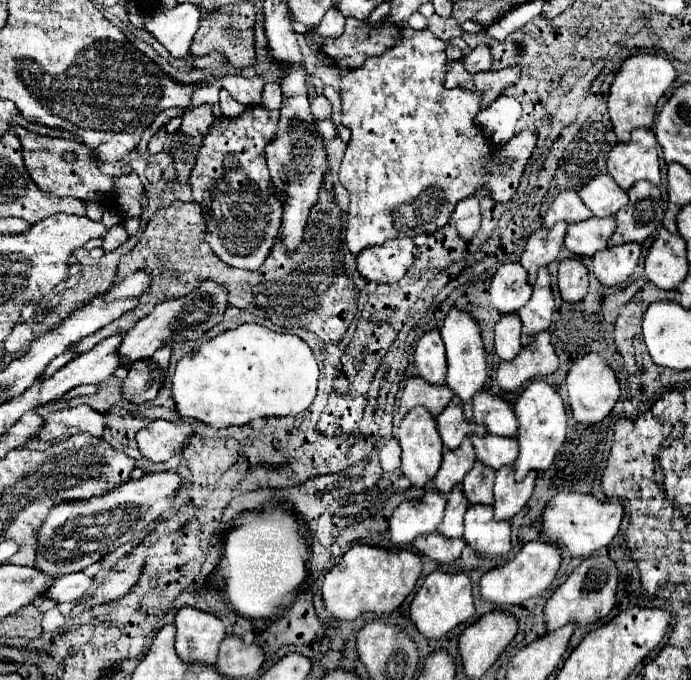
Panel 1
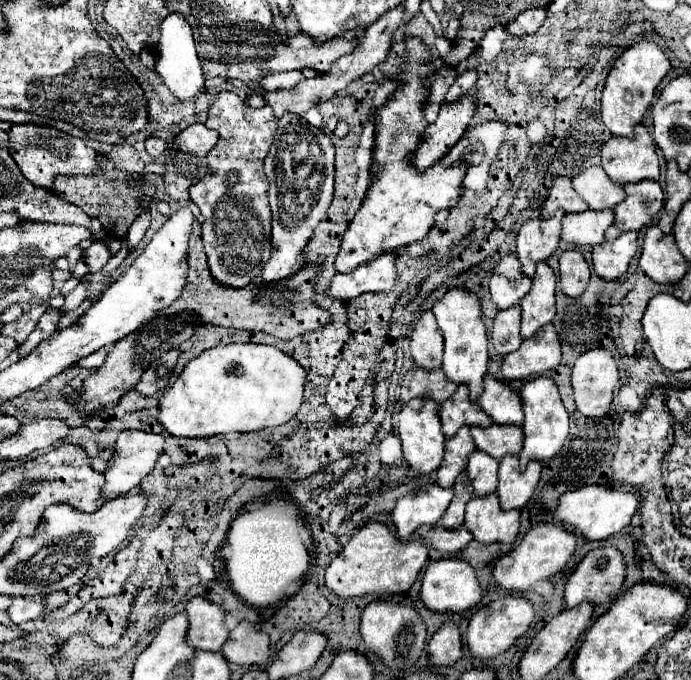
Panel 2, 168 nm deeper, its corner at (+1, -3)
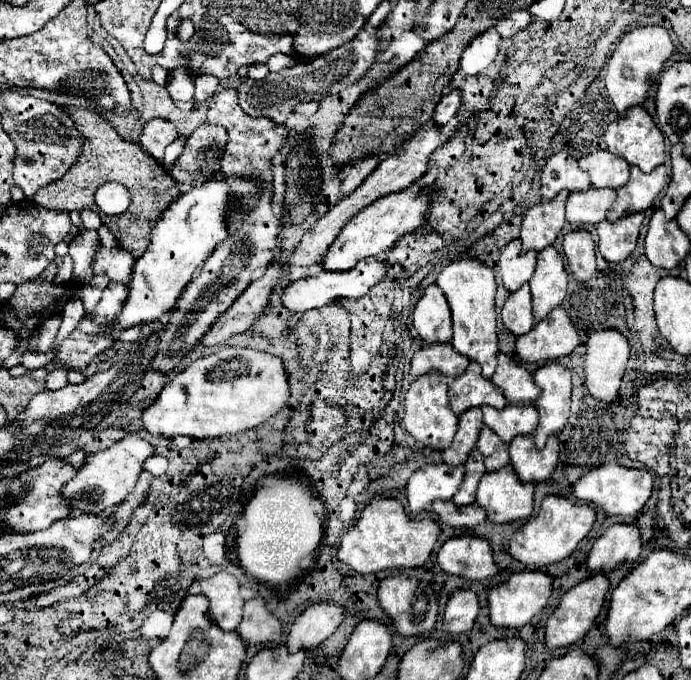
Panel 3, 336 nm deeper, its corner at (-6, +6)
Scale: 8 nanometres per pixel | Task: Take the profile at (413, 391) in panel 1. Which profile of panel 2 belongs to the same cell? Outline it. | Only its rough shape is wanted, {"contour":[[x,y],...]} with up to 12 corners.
{"contour":[[414,367],[402,381],[400,401],[450,399],[456,385],[442,369]]}

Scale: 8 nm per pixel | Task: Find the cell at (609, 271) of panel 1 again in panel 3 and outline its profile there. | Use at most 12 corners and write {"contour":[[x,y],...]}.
{"contour":[[643,214],[597,224],[599,252],[623,262],[635,248]]}

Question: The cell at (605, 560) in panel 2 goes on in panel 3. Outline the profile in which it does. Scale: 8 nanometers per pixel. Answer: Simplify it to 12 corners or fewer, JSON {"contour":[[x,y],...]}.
{"contour":[[613,524],[595,540],[587,558],[591,574],[635,562],[641,532]]}

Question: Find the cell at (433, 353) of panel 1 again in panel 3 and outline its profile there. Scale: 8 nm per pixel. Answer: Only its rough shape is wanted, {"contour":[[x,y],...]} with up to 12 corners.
{"contour":[[437,284],[413,310],[427,344],[451,342],[451,310]]}

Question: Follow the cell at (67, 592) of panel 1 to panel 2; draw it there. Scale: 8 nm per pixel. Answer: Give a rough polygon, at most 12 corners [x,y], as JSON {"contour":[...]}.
{"contour":[[14,599],[8,613],[14,623],[46,615],[40,599]]}

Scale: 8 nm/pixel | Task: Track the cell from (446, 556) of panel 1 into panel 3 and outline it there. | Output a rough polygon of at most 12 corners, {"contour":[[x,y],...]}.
{"contour":[[433,502],[431,510],[453,528],[475,528],[485,520],[477,502],[455,506]]}

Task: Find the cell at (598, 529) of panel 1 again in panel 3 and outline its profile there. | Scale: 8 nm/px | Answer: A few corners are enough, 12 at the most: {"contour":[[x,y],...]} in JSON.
{"contour":[[619,462],[589,470],[575,498],[607,516],[635,516],[653,474]]}

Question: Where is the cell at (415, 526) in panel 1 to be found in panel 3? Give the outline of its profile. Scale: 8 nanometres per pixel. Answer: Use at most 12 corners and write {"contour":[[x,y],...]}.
{"contour":[[425,464],[407,482],[411,514],[451,500],[465,466]]}

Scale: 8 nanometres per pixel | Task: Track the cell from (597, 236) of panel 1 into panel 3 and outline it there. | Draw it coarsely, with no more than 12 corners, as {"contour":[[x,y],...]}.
{"contour":[[615,190],[571,192],[567,222],[595,226],[615,202]]}

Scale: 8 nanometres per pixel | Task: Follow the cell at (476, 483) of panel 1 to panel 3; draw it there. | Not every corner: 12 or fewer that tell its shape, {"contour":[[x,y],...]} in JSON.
{"contour":[[483,426],[477,448],[489,472],[509,464],[509,444]]}

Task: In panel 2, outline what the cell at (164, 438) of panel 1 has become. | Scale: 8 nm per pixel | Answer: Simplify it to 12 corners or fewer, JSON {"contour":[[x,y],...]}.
{"contour":[[124,431],[102,499],[126,495],[154,469],[162,433]]}

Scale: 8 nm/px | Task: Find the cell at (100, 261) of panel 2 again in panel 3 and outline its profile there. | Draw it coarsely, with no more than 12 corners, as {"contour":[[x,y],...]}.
{"contour":[[79,230],[69,242],[73,280],[93,278],[99,250],[97,230]]}

